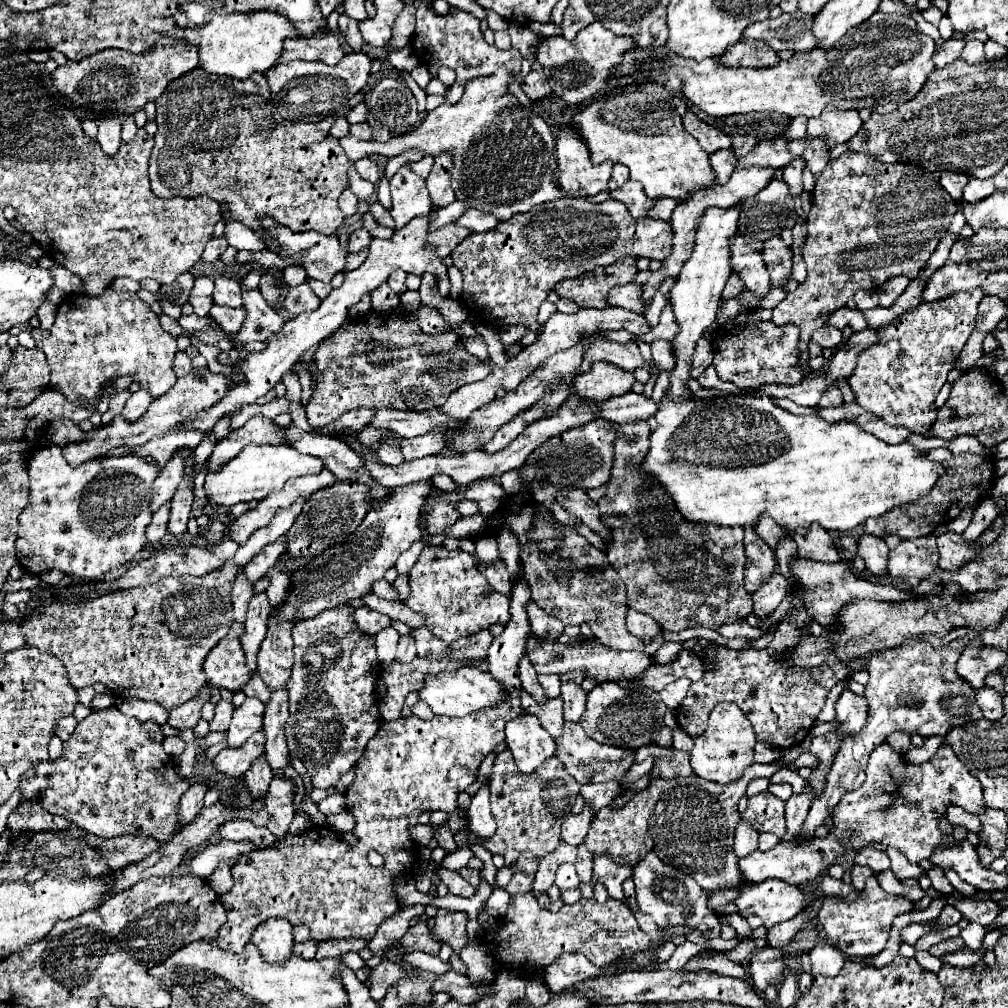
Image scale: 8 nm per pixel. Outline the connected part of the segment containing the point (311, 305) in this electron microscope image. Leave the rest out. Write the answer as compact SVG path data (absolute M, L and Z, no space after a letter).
M300 284L296 288L290 288L288 296L284 296L284 308L292 316L306 312L306 310L314 310L316 306L320 306L320 298L308 288L308 284Z

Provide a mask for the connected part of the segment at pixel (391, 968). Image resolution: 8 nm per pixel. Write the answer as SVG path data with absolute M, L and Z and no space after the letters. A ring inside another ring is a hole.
M382 960L380 966L376 966L372 972L370 972L370 980L368 980L368 988L370 988L370 994L376 1002L380 1002L388 988L394 986L400 978L404 976L410 976L408 968L402 968L400 964L392 964L390 960Z

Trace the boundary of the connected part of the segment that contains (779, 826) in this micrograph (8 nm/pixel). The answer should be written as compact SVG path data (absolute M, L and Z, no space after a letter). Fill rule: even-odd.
M760 792L748 798L748 808L742 812L742 818L752 824L756 832L770 832L782 838L786 834L784 822L784 800L770 792Z

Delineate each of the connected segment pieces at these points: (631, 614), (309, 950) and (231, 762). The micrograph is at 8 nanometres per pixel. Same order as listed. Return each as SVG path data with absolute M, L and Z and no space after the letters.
M628 610L626 626L628 626L630 634L634 634L636 638L640 638L644 642L648 642L660 634L660 626L656 624L656 620L652 620L652 616L640 614L636 610Z
M308 940L308 942L304 942L304 944L294 944L294 954L296 956L300 956L300 958L314 958L314 954L316 954L316 940Z
M256 732L252 738L240 746L240 748L224 748L214 760L214 768L226 776L242 776L256 758L260 758L264 752L264 734Z

